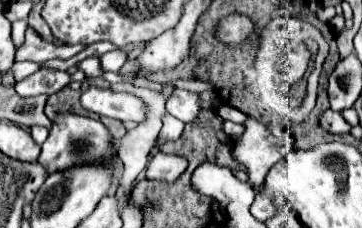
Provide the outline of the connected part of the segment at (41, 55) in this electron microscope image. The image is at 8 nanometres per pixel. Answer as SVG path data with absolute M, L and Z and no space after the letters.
M30 25L26 29L26 41L16 51L18 61L34 61L44 63L48 59L70 59L72 55L84 51L84 45L54 45L52 41L44 41Z

